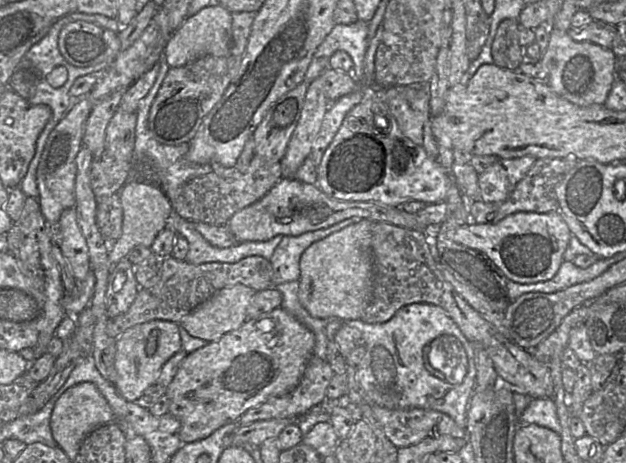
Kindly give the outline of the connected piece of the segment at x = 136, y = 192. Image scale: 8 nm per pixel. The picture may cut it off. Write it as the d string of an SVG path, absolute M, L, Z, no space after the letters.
M128 180L118 191L123 209L121 236L111 244L108 252L110 272L122 258L138 245L150 247L156 236L167 227L167 220L173 209L166 194L155 184Z

